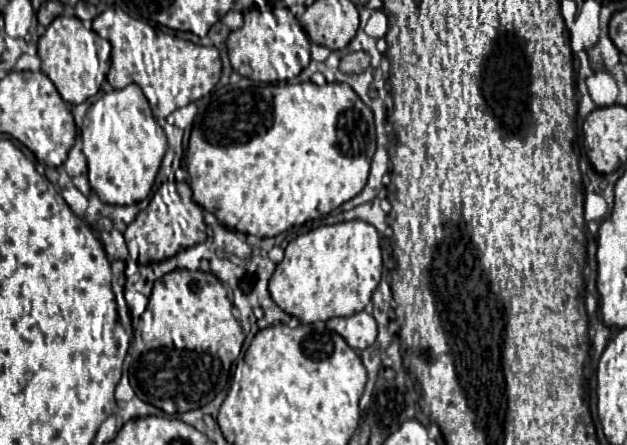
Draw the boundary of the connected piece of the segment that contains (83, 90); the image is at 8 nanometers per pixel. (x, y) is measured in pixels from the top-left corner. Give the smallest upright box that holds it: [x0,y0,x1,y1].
[38,16,111,104]

